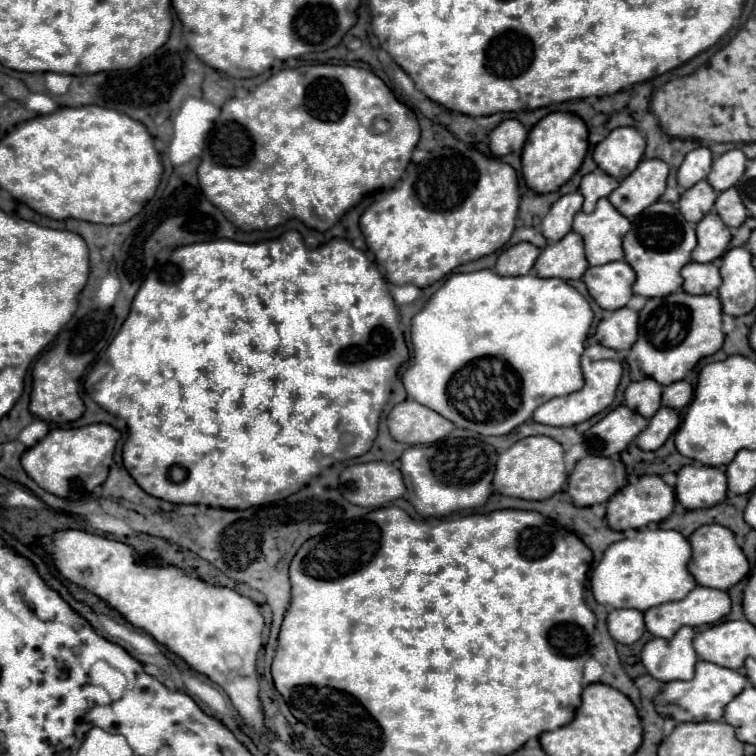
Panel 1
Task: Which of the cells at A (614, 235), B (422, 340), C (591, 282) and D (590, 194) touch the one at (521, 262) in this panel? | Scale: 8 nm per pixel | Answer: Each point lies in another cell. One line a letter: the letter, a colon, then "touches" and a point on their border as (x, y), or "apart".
A: apart
B: touches (510, 275)
C: apart
D: apart

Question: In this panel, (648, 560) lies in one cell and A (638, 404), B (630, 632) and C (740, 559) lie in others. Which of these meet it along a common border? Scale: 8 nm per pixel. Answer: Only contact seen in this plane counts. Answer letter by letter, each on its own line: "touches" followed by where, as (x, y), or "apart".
A: apart
B: touches (627, 608)
C: touches (688, 562)

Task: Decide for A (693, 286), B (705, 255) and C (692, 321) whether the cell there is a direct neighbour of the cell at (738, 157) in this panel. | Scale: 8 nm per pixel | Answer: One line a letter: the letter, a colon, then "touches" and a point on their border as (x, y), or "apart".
A: apart
B: apart
C: apart

